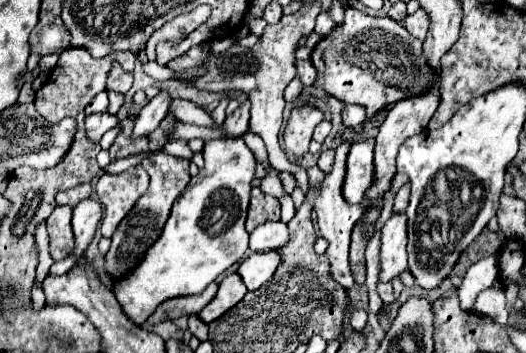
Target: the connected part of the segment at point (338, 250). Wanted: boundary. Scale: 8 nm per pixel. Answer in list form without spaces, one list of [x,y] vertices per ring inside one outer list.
[[[341,141],[339,147],[335,149],[335,163],[333,163],[333,171],[325,177],[323,185],[321,185],[321,195],[315,199],[313,209],[317,211],[317,221],[319,221],[319,231],[321,237],[325,237],[329,241],[327,247],[327,259],[331,265],[331,277],[345,289],[355,285],[355,279],[349,271],[349,243],[351,243],[351,229],[353,225],[361,219],[363,215],[363,205],[351,205],[345,197],[343,197],[343,181],[345,181],[345,161],[351,149],[351,141]]]

